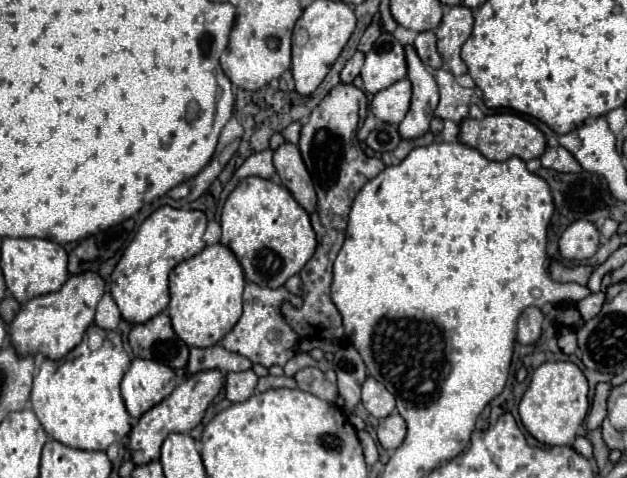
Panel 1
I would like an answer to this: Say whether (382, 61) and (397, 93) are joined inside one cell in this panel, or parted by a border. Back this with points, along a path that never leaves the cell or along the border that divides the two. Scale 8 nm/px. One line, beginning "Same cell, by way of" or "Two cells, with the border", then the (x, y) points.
Two cells, with the border (370, 96), (407, 77)

